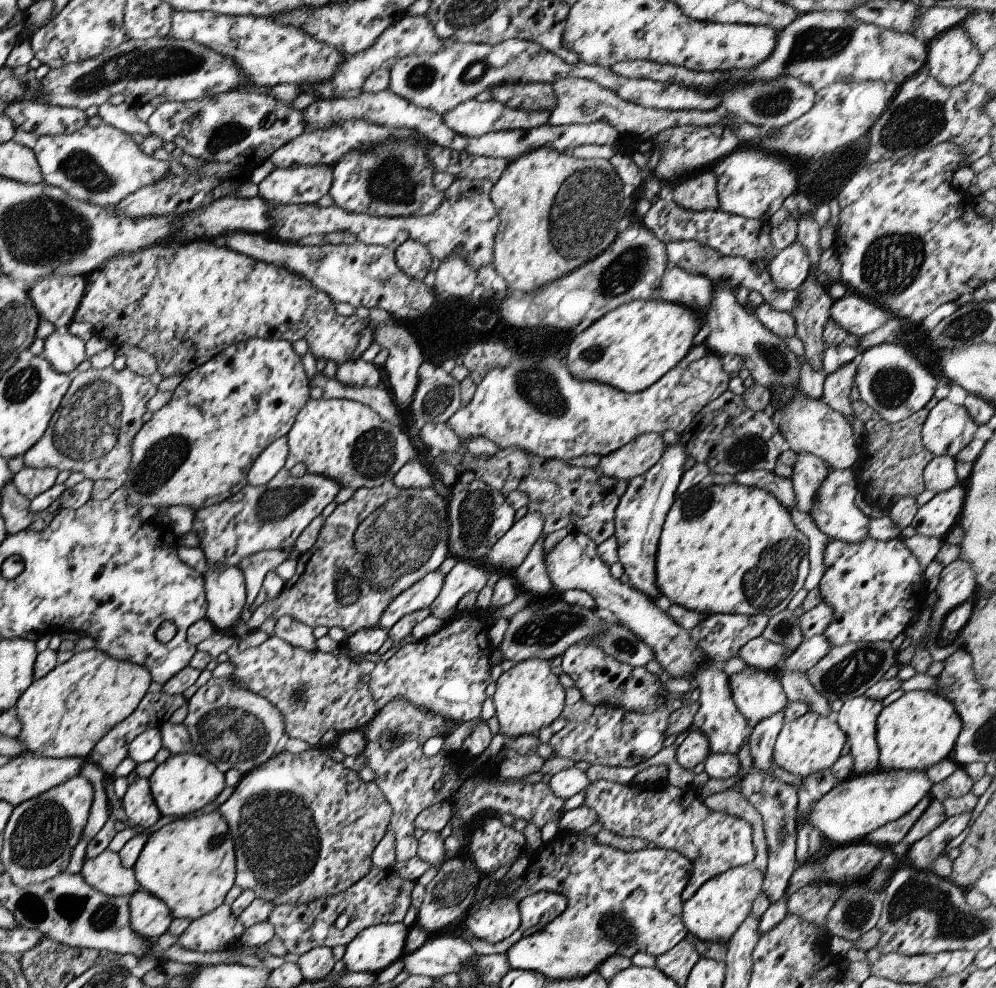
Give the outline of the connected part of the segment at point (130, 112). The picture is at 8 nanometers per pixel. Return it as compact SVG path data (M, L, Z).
M108 101L98 107L97 115L107 125L116 127L122 132L146 136L149 134L148 125L137 117L136 111L137 108L129 102L114 105Z

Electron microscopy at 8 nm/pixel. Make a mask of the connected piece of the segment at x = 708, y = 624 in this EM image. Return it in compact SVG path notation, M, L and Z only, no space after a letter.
M722 614L706 616L692 628L693 642L703 650L709 660L723 665L738 656L742 646L754 638L762 637L768 626L769 615Z

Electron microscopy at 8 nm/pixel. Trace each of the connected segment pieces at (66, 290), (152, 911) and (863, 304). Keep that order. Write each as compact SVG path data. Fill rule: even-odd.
M53 275L38 281L28 290L38 317L65 329L72 321L88 285L82 275Z
M140 888L129 899L130 926L136 934L152 941L166 933L173 920L169 906Z
M840 293L834 298L829 317L846 332L860 337L882 327L892 314L860 294L845 296Z

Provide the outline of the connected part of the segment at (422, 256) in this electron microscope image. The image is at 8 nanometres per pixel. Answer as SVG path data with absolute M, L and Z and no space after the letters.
M410 239L396 248L395 259L402 272L408 274L410 278L422 282L430 272L433 258L426 246Z

